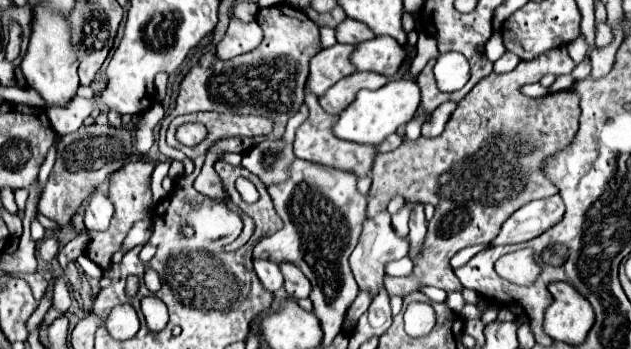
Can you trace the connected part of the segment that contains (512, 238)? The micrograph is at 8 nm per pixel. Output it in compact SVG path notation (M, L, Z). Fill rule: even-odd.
M556 194L544 200L532 200L518 208L504 224L498 238L492 244L522 244L528 242L554 224L558 224L564 216L564 202Z

